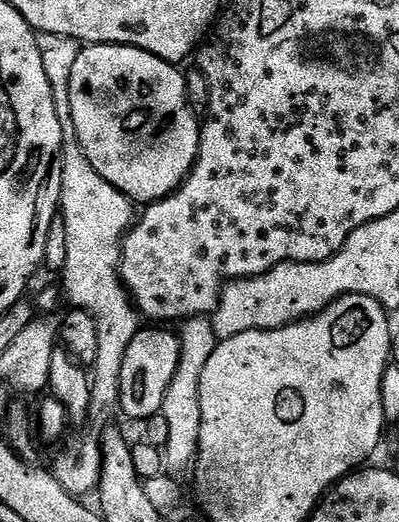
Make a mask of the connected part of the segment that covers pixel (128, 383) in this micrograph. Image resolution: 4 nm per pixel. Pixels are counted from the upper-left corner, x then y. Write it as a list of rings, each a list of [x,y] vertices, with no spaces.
[[[170,328],[150,329],[154,330],[139,329],[132,344],[128,344],[128,352],[124,352],[124,368],[120,368],[118,404],[121,413],[130,418],[150,418],[153,414],[155,417],[161,411],[168,384],[172,384],[172,376],[176,376],[176,368],[180,364],[177,333]]]

